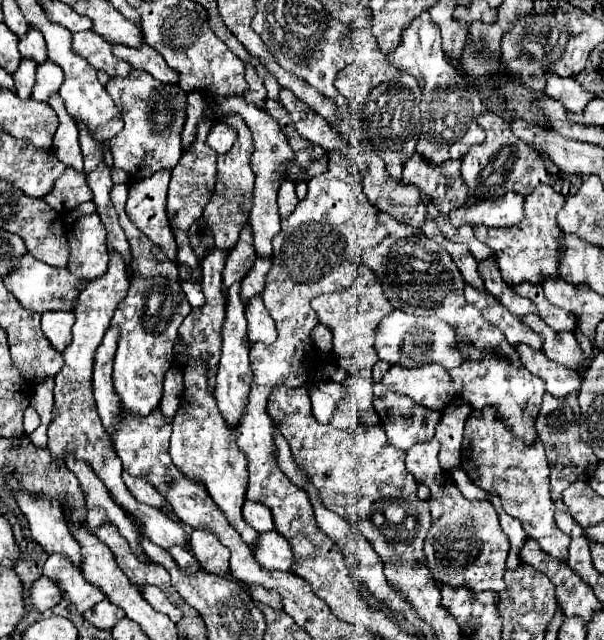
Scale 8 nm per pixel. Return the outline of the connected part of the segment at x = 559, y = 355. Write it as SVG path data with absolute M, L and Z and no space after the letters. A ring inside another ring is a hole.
M533 313L533 317L521 317L521 321L545 339L543 353L549 359L553 359L565 367L571 367L571 369L577 369L585 361L585 355L581 353L581 347L575 339L573 331L557 333L557 331L549 329L549 325L545 325L545 321L541 321L541 317L537 313Z

